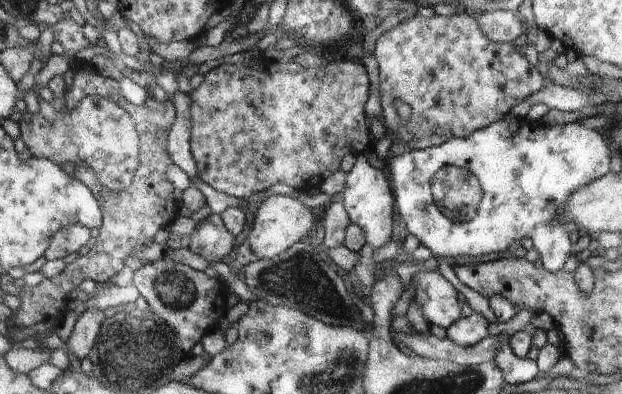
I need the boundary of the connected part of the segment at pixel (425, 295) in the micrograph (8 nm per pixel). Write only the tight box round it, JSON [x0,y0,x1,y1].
[413,265,461,329]

